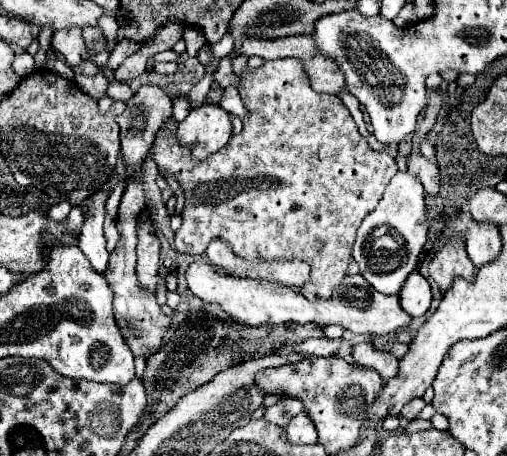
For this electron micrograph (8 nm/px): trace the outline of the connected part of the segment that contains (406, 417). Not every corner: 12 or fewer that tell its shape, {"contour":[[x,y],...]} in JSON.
{"contour":[[411,399],[401,409],[403,421],[415,421],[425,407],[423,399]]}

